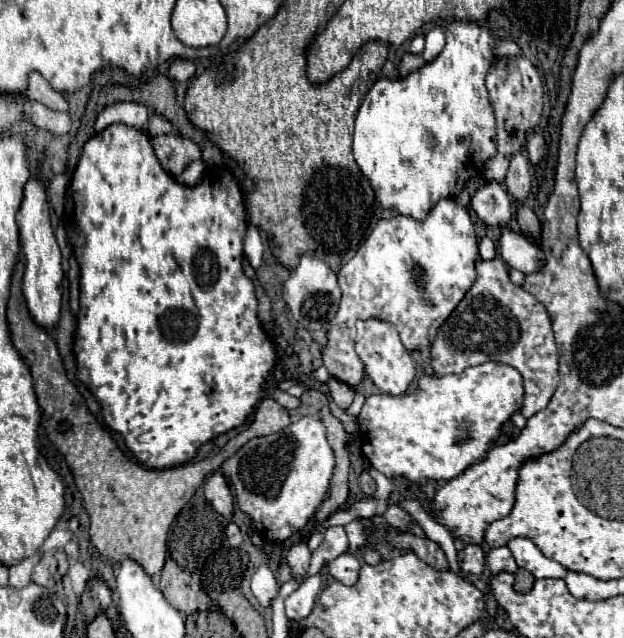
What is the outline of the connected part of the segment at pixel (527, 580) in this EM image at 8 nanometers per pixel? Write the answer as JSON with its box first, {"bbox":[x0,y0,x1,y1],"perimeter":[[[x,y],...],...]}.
{"bbox":[514,568,534,592],"perimeter":[[[520,568],[520,570],[514,574],[514,578],[516,578],[516,582],[514,582],[516,592],[530,592],[530,590],[532,590],[534,576],[532,576],[528,570],[522,570],[522,568]]]}

